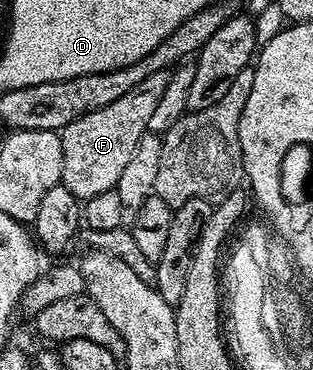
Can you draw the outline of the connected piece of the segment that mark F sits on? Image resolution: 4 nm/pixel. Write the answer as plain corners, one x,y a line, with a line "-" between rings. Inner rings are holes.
168,72
147,75
147,79
143,79
139,87
131,87
123,99
115,99
115,103
107,103
107,107
99,107
99,111
91,111
91,115
83,115
60,130
63,143
61,184
82,199
116,189
127,163
131,163
131,155
135,155
135,147
139,147
146,135
148,120
155,115
155,107
163,99
169,81

